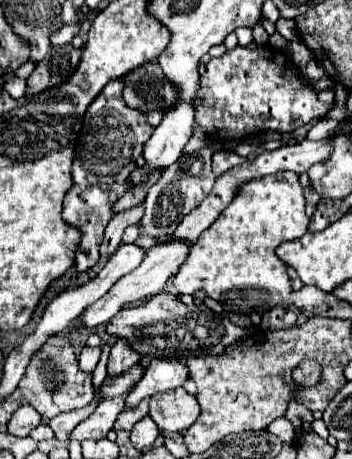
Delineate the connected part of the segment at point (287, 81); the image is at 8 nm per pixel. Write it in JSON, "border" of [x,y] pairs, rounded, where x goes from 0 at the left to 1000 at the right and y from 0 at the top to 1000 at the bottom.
{"border":[[[710,96],[699,105],[670,100],[648,113],[636,135],[602,126],[585,144],[568,144],[568,196],[557,231],[557,270],[580,275],[585,288],[608,301],[705,301],[756,283],[784,283],[795,292],[835,288],[841,279],[875,270],[886,257],[915,257],[932,248],[938,227],[915,227],[898,214],[898,200],[852,179],[852,153],[818,139],[824,126],[801,113],[801,135],[778,105]]]}

